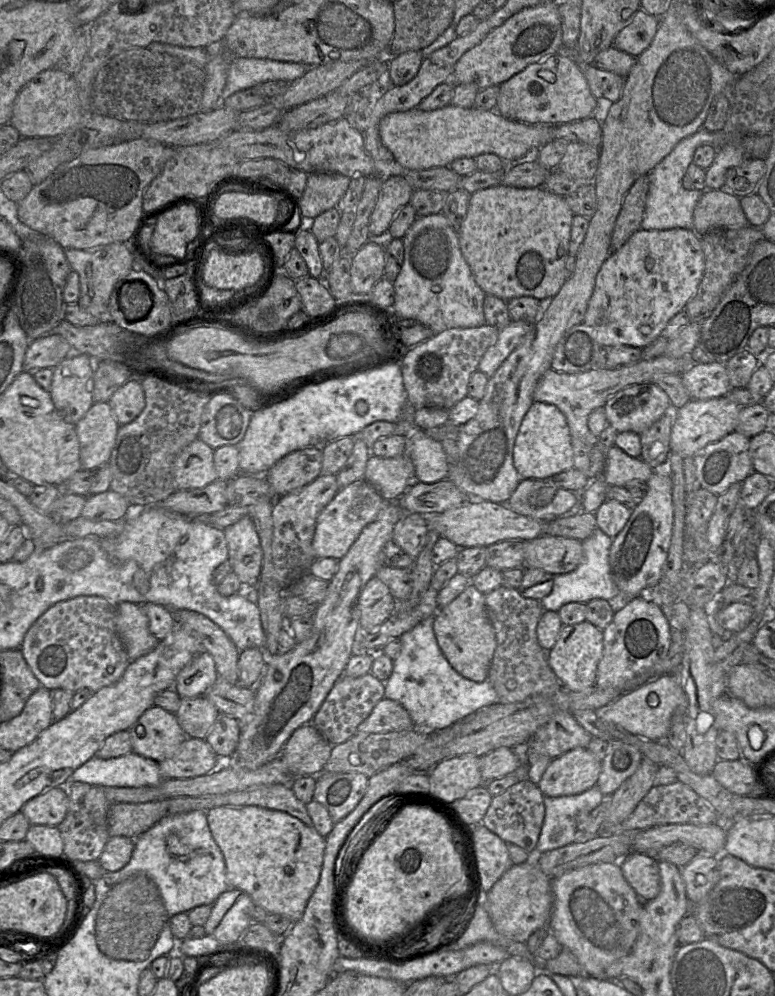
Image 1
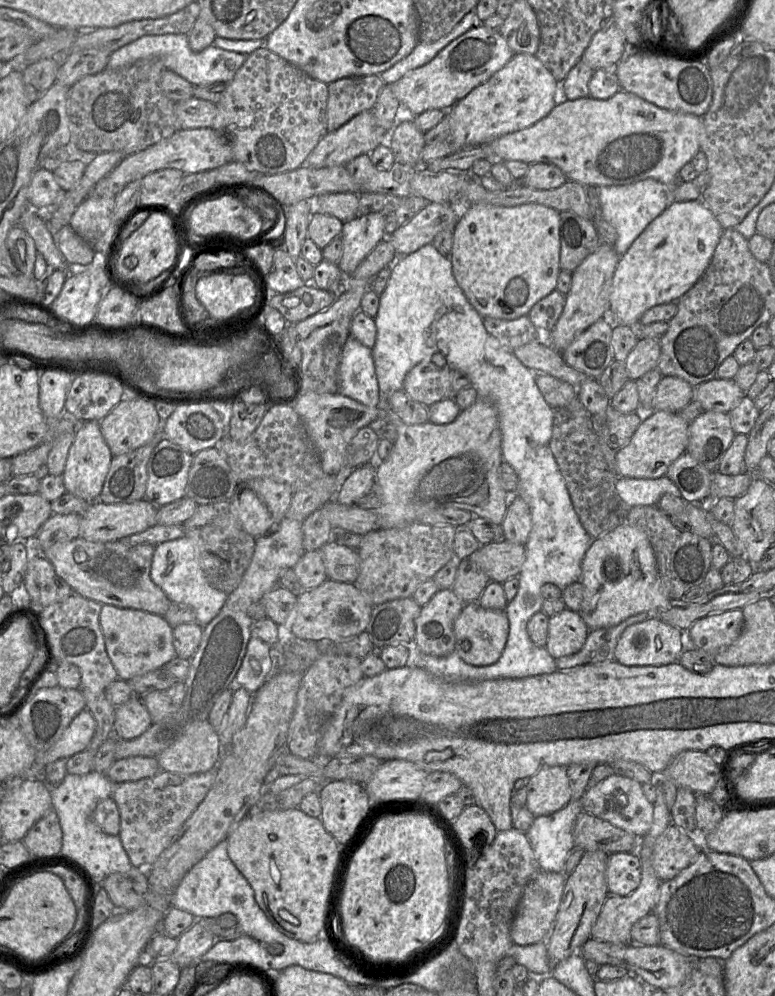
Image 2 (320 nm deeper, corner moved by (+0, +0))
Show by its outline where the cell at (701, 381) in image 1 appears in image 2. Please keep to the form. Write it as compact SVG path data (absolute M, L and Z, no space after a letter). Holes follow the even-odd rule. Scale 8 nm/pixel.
M662 376L652 400L653 410L678 413L693 398L694 387L677 376Z

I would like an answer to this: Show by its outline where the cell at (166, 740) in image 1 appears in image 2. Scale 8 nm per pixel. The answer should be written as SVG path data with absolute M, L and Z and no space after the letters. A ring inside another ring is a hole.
M133 694L127 702L115 709L114 734L131 740L143 734L152 724L151 716L141 697Z

